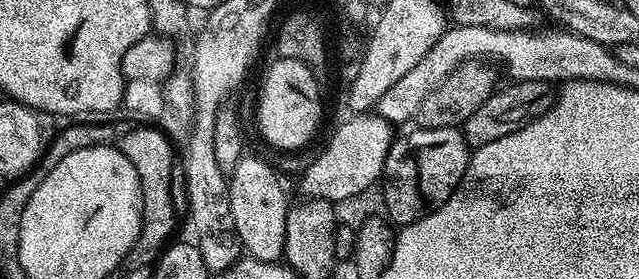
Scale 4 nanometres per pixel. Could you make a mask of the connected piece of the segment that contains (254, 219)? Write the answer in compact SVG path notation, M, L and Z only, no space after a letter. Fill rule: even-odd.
M252 154L242 156L228 177L231 218L235 218L235 230L239 230L242 249L254 260L277 262L285 254L285 231L291 200L285 197L280 178L272 163L269 165Z

